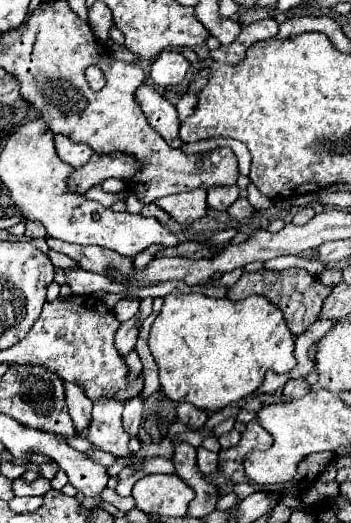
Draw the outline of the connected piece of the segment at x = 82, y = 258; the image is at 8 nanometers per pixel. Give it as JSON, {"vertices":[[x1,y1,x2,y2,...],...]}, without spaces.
{"vertices":[[47,236,45,238,49,248,67,254,69,258,73,258,81,268,91,270,91,272,99,272,103,274,103,266,107,266,107,262,111,262,113,266,123,266,123,270,127,270,127,266,133,264,133,260,123,258,121,254,115,254,107,248,99,248,99,246,79,246,79,244,67,244,67,242,59,242,57,238]]}

